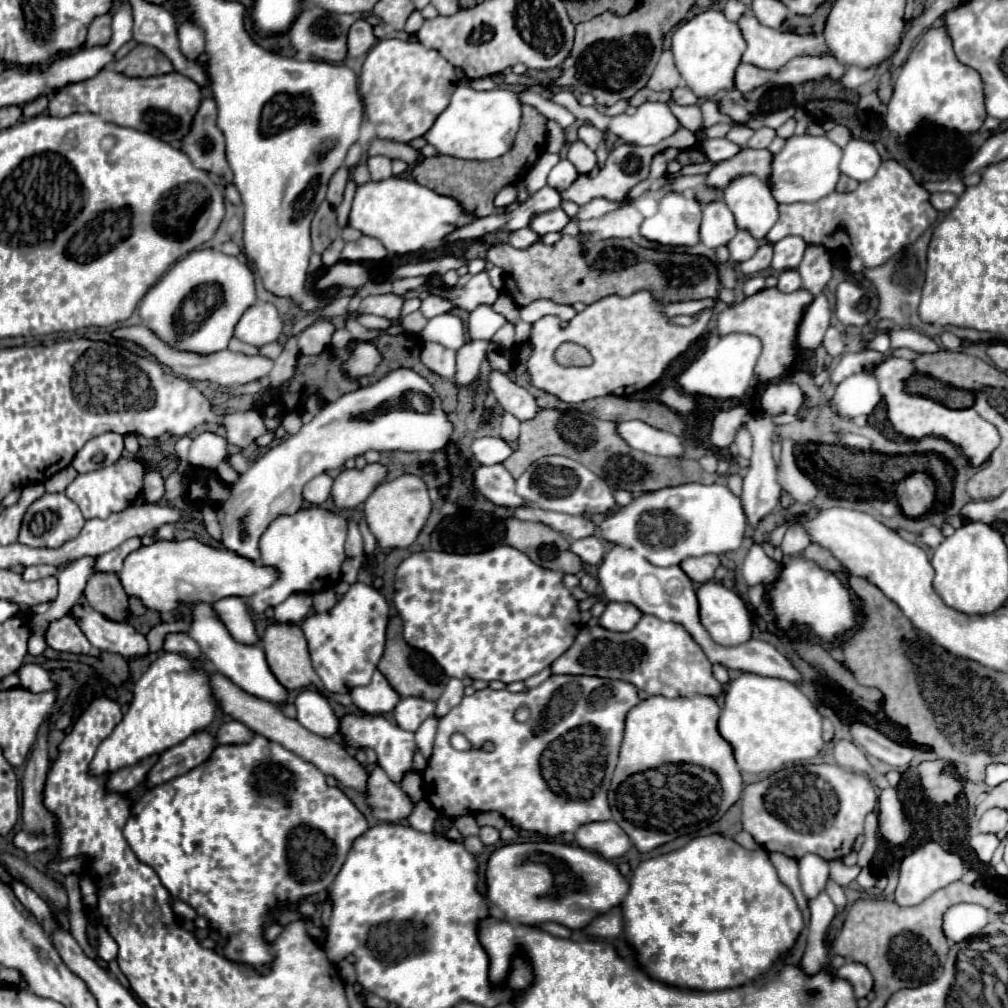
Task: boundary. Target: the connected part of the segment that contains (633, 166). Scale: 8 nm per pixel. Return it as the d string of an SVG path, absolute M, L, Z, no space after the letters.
M620 144L620 146L616 146L608 154L608 160L604 162L604 166L592 176L590 174L580 174L580 178L568 190L564 190L560 194L562 200L572 200L578 206L590 202L592 198L606 198L606 200L612 200L612 202L620 202L624 198L624 194L634 184L648 178L650 162L652 162L652 156L654 156L656 150L658 150L656 146L636 146L636 144Z

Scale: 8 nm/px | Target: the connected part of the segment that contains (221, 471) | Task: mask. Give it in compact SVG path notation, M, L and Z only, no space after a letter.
M225 458L218 466L217 473L219 478L224 482L234 482L238 480L239 473L237 473L229 464L228 459Z

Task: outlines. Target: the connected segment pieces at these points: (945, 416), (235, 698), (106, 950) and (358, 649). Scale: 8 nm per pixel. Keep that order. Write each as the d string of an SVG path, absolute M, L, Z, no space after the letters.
M890 358L884 364L880 364L880 368L876 368L876 376L880 382L880 394L888 406L888 418L890 418L894 430L912 440L920 440L924 436L944 438L944 440L952 442L954 446L958 446L970 458L972 466L980 466L982 462L986 462L990 458L990 454L994 452L994 448L1000 444L998 430L990 422L982 420L974 408L950 410L930 398L908 394L904 390L904 380L912 372L914 372L912 362L902 360L902 358Z
M212 670L212 690L214 690L214 696L220 702L222 710L226 714L234 716L236 720L240 720L242 724L246 724L256 734L260 734L260 736L264 736L264 738L268 738L272 742L278 742L284 748L288 748L294 754L298 754L300 758L304 758L306 762L312 762L320 772L334 776L342 786L354 788L358 792L364 792L366 790L368 772L362 768L362 764L358 764L354 760L354 756L342 744L332 742L328 738L322 738L322 736L316 736L316 734L308 732L304 726L298 724L298 720L286 718L278 706L274 706L274 704L266 702L266 700L260 700L256 696L246 694L244 690L240 690L238 686L234 686L226 676L222 676L222 674L218 674L214 670Z
M100 930L100 942L98 942L98 956L104 960L104 962L110 962L116 958L116 952L118 952L118 946L116 942L108 936L108 932Z
M352 584L332 610L308 616L300 628L308 640L310 658L324 688L336 694L348 694L356 686L366 686L384 654L388 604L384 596L366 584Z

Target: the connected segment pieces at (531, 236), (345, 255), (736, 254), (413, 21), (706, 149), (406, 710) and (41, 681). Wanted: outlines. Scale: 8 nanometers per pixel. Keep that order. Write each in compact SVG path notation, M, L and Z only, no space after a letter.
M524 228L524 230L516 230L510 234L510 244L514 248L528 248L532 246L534 242L538 242L538 234L532 232L530 228Z
M362 236L356 242L344 244L340 260L344 260L344 262L368 262L368 260L382 260L386 256L388 256L388 252L380 240Z
M738 230L738 234L730 240L728 250L730 250L730 258L738 264L748 260L750 256L754 256L754 252L760 248L760 240L752 238L752 234L748 234L748 230Z
M414 10L412 14L410 14L410 18L408 18L408 22L406 22L406 26L404 26L404 30L408 32L408 34L416 34L418 30L420 30L420 26L422 26L422 22L424 22L424 16L418 12L418 10Z
M708 138L700 142L700 150L706 154L710 162L720 162L732 158L740 148L732 144L728 138Z
M402 698L394 708L394 720L400 728L408 732L416 732L420 724L434 714L434 702L424 698Z
M26 664L20 668L18 672L20 676L20 682L26 690L34 692L34 694L40 694L40 692L46 692L46 690L52 690L54 684L48 684L50 678L48 678L48 672L44 668L40 668L38 664Z

